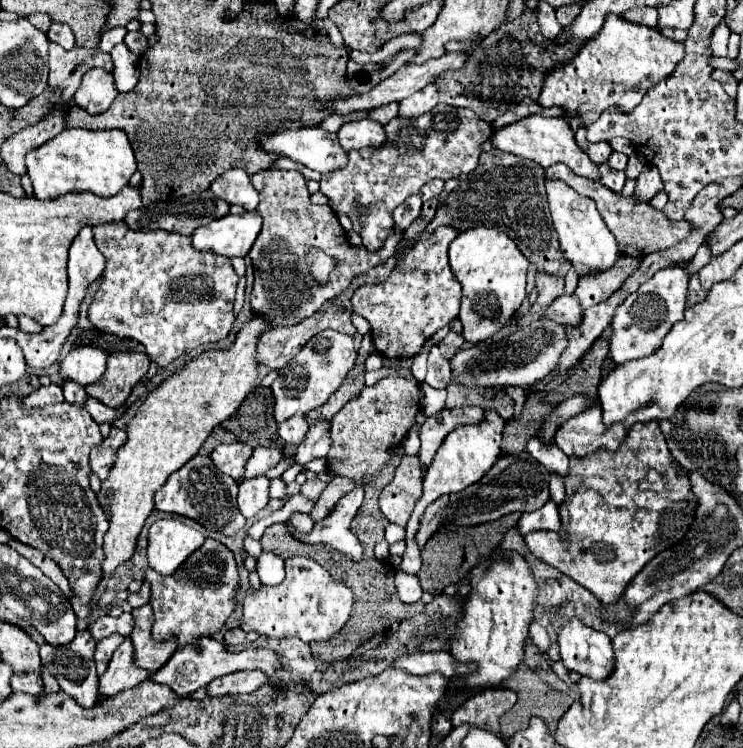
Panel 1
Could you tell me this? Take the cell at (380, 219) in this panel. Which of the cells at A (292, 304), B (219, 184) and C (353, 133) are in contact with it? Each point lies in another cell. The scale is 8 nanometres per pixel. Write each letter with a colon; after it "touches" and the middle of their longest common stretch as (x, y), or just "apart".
A: touches (377, 248)
B: apart
C: touches (372, 145)

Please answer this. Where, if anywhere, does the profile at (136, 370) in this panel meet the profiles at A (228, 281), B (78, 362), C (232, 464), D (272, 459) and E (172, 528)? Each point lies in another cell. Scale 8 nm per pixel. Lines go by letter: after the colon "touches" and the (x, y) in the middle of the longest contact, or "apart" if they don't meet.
A: touches (147, 354)
B: touches (104, 371)
C: apart
D: apart
E: apart

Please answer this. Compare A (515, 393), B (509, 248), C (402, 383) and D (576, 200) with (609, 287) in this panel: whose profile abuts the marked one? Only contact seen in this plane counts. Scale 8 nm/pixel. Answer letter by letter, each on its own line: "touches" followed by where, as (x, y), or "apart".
A: apart
B: apart
C: apart
D: touches (600, 271)

